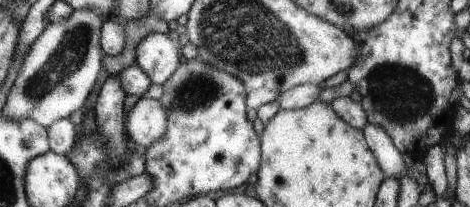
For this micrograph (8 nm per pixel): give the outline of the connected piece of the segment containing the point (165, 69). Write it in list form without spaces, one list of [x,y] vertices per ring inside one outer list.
[[[151,33],[135,47],[135,64],[147,73],[152,83],[169,82],[181,65],[179,45],[169,34]]]

